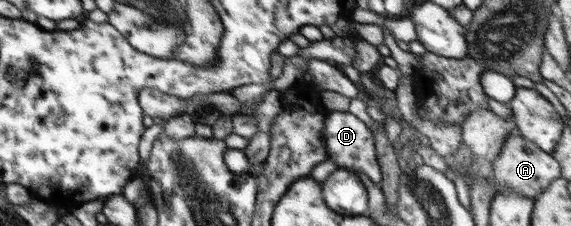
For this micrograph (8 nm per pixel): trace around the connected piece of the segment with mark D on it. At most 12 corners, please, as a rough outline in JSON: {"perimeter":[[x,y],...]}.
{"perimeter":[[326,112],[324,144],[339,168],[382,181],[374,134],[349,112]]}

